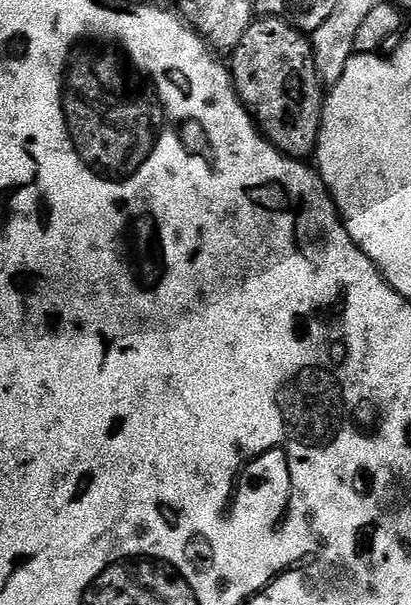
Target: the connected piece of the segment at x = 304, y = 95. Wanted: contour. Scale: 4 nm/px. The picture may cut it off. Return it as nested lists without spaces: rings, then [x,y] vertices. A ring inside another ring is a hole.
[[[269,17],[255,18],[248,33],[244,33],[240,45],[229,52],[228,70],[234,81],[238,100],[246,106],[246,112],[262,132],[262,136],[290,159],[306,161],[317,152],[318,134],[322,124],[322,105],[324,102],[324,83],[318,76],[314,63],[313,45],[298,28],[285,23],[283,19]]]

